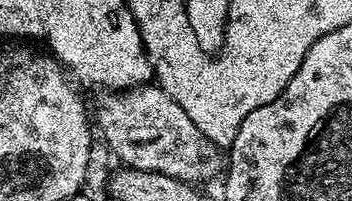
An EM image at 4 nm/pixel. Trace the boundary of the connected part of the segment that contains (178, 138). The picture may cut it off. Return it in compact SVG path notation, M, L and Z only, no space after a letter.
M154 83L115 90L104 96L107 97L100 102L99 109L96 112L94 109L93 120L98 135L99 132L103 135L120 165L188 182L211 180L224 171L225 156L219 153L222 152L220 145L205 138L205 134L193 126L193 118L189 118L189 114L185 114L185 110L181 110L181 106Z

